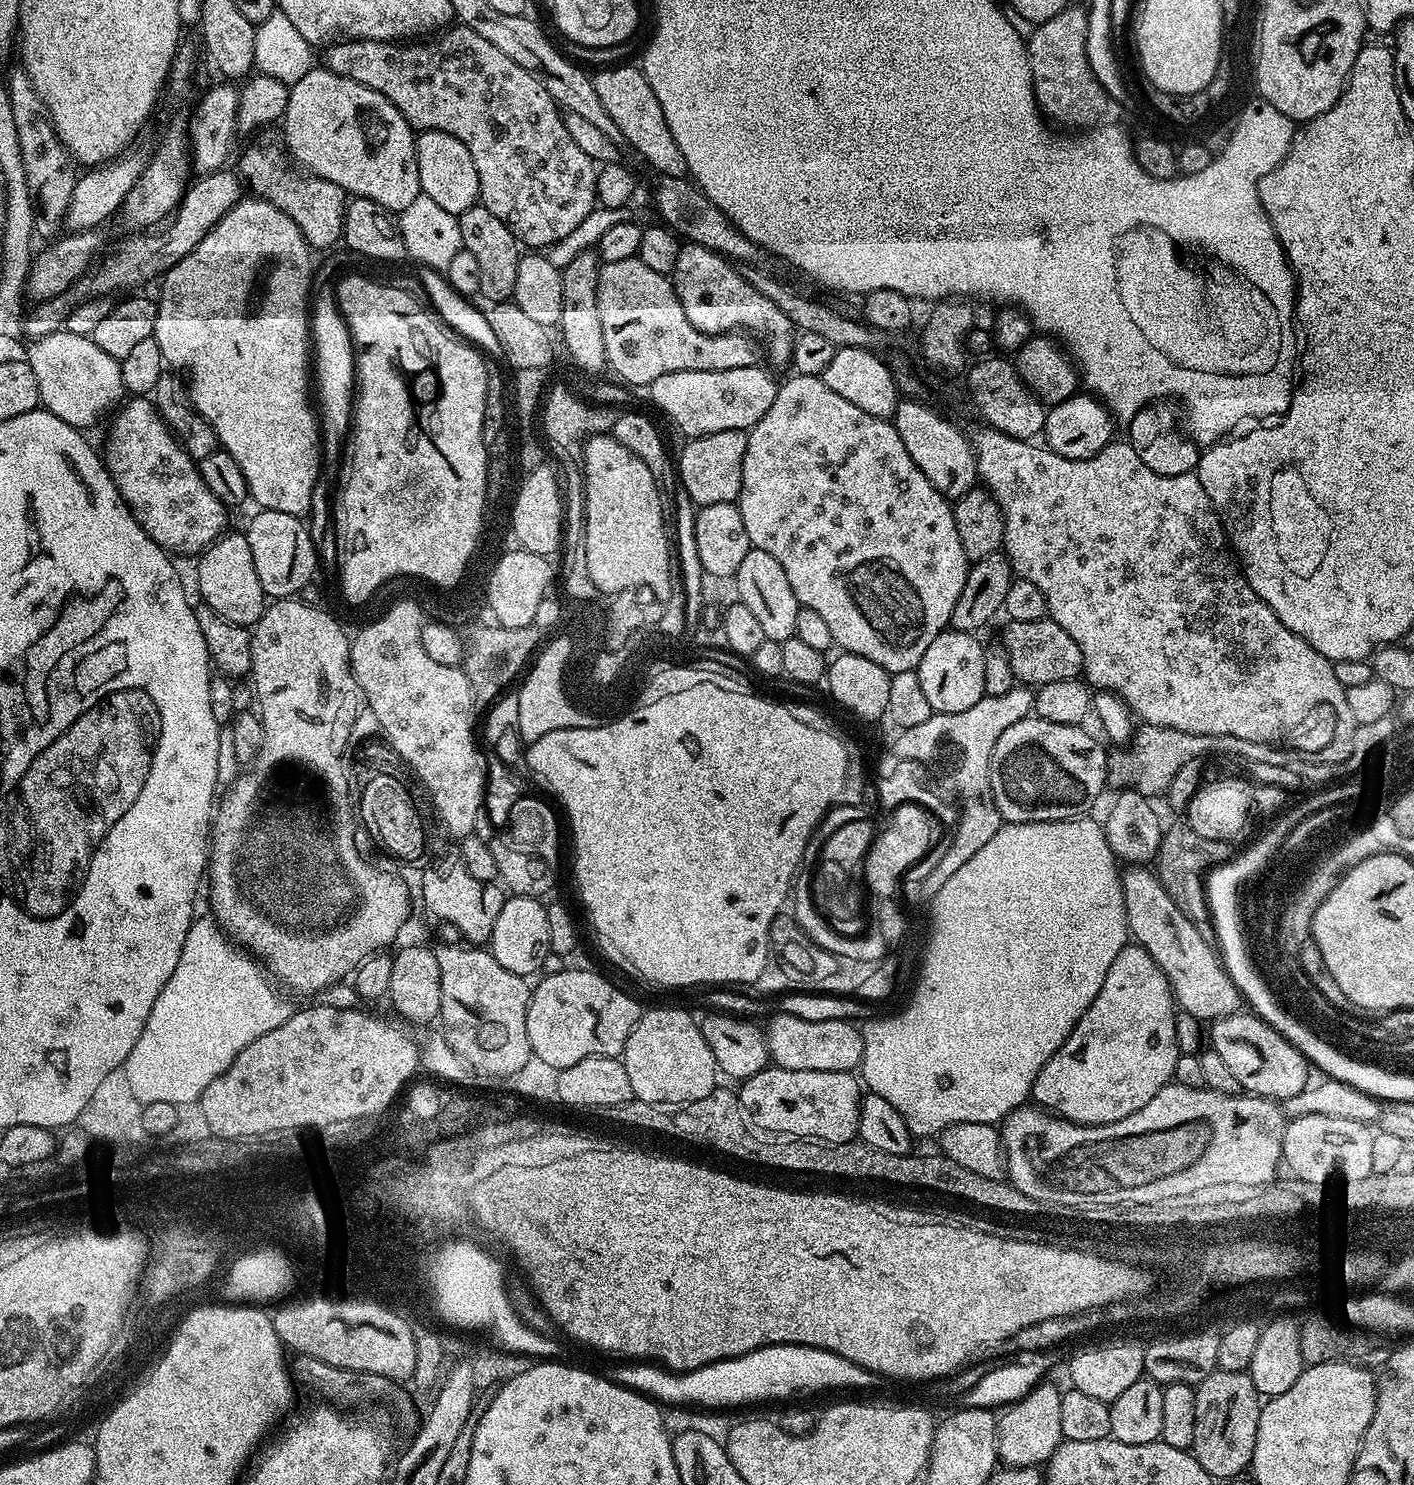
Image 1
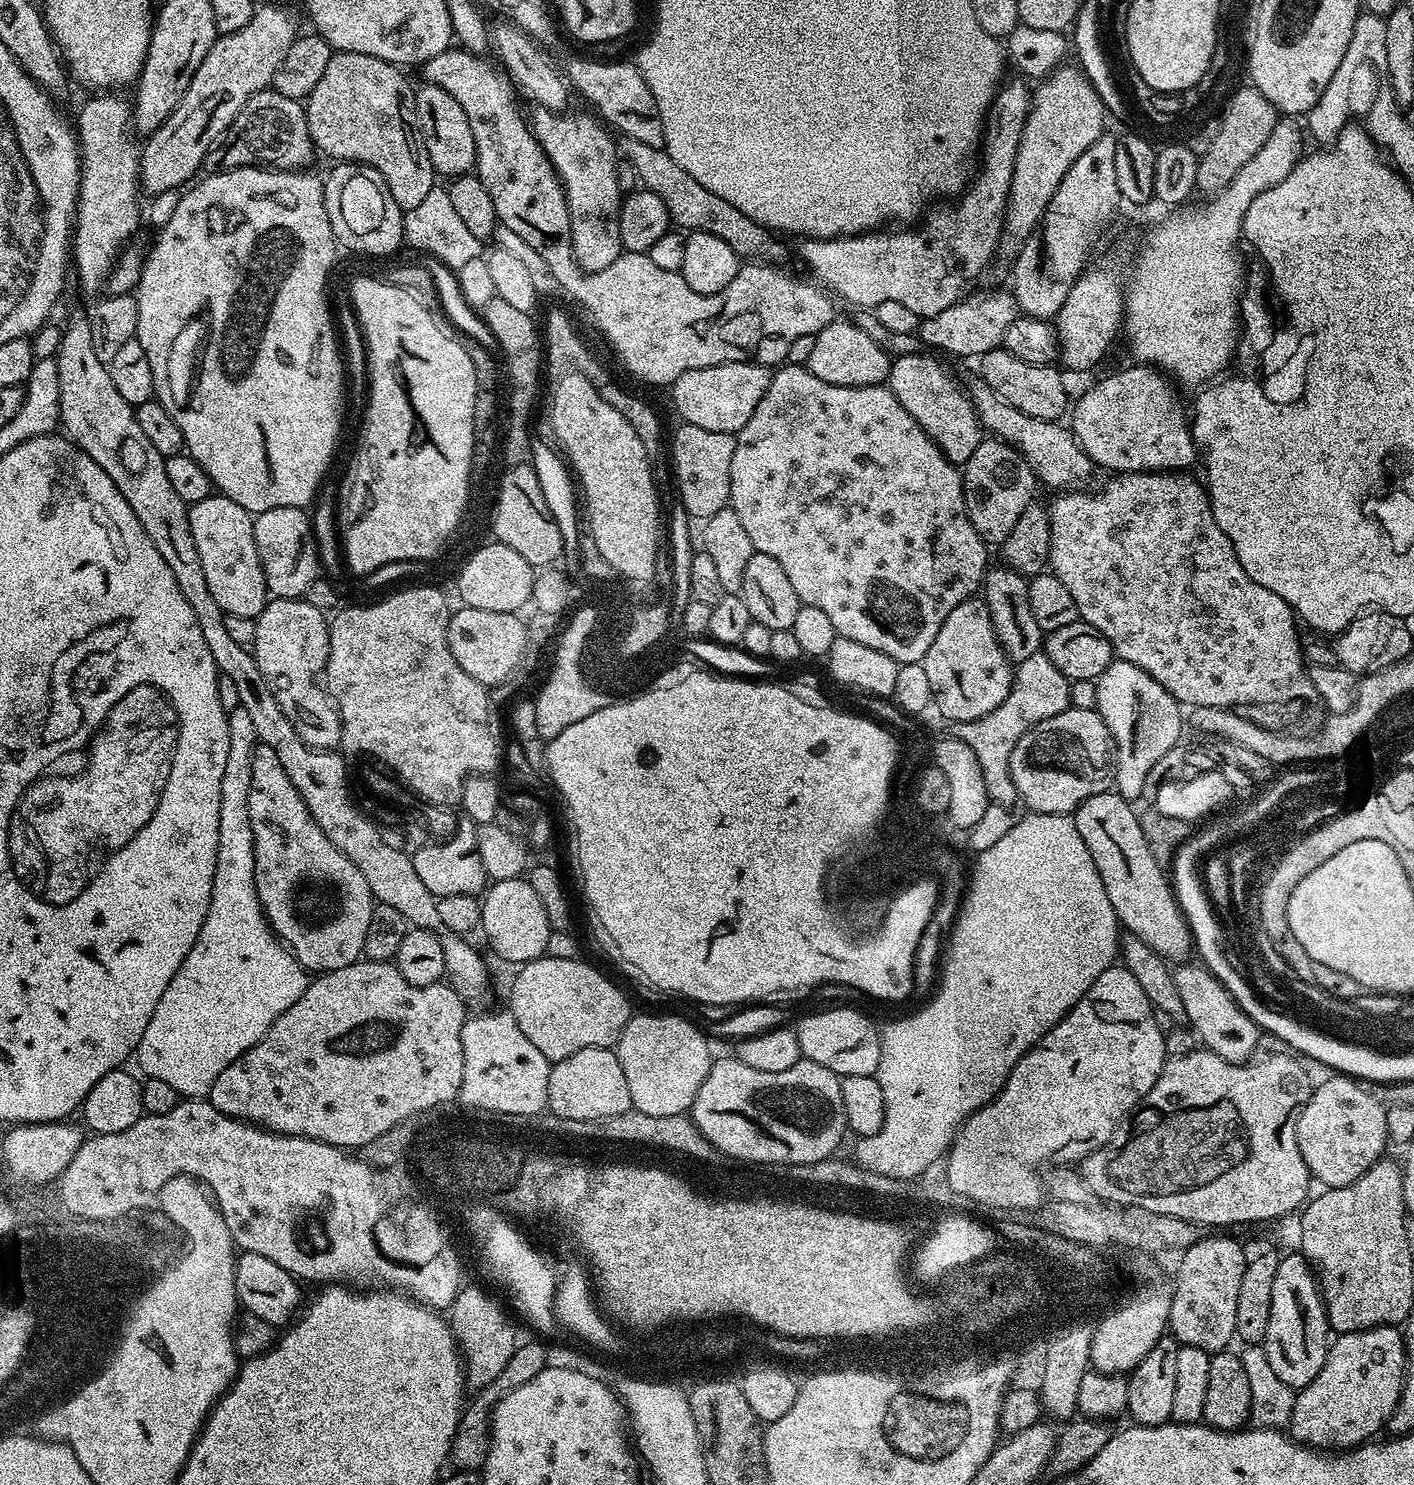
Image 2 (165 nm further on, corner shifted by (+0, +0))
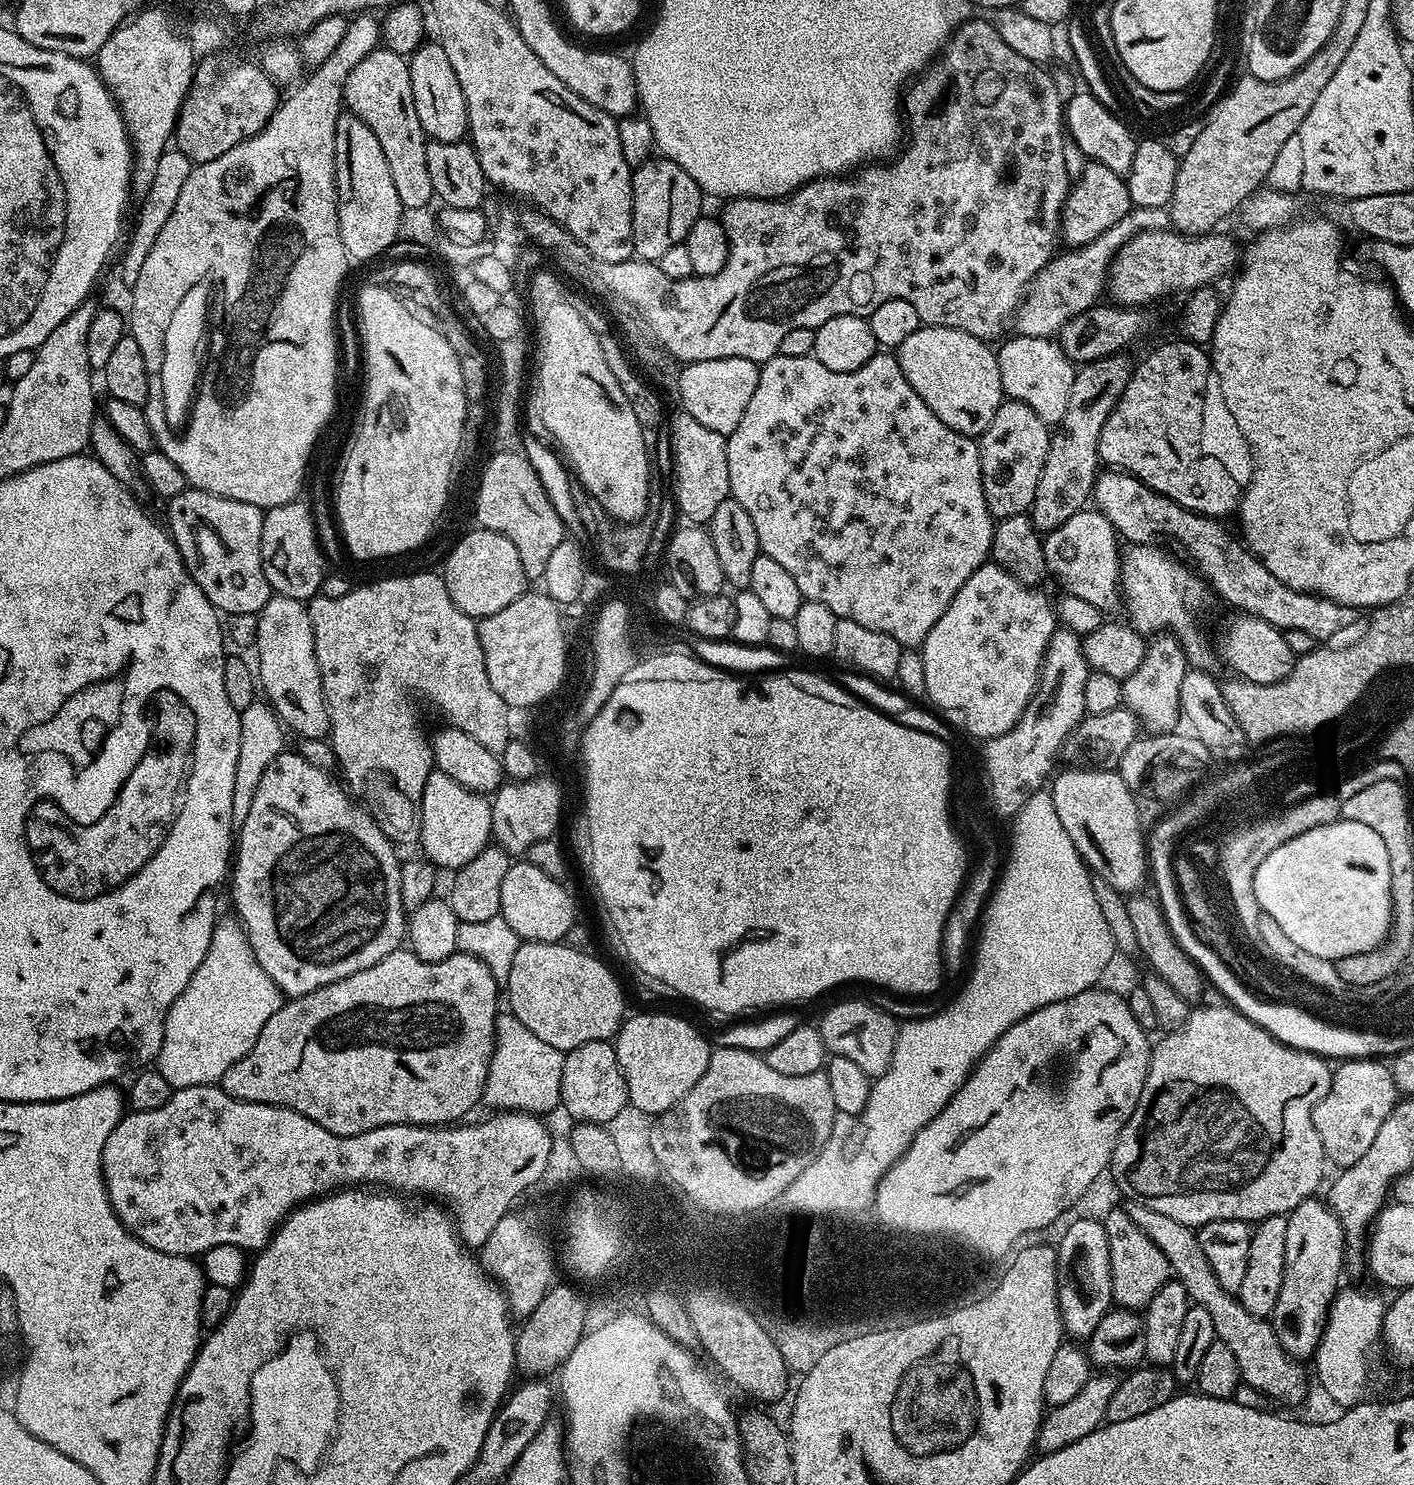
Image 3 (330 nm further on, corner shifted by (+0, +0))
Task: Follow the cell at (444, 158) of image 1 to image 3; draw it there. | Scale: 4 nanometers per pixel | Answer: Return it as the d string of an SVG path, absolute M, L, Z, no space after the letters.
M425 42L412 53L408 60L408 69L410 86L414 90L414 110L418 110L418 122L422 122L425 137L429 141L437 140L438 142L464 140L468 136L466 98L462 98L462 86L458 86L458 77L454 75L454 66L450 66L450 58L446 58L446 50L442 50L439 42Z

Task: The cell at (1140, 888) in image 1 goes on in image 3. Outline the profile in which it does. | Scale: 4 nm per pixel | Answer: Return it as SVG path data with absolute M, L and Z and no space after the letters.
M1072 766L1069 772L1058 772L1050 780L1054 810L1058 810L1058 822L1062 822L1062 830L1070 834L1070 842L1074 842L1080 859L1097 877L1104 879L1117 891L1123 894L1139 893L1150 873L1146 855L1146 836L1140 823L1137 797L1132 797L1133 789L1120 777L1119 771L1105 770L1100 766Z

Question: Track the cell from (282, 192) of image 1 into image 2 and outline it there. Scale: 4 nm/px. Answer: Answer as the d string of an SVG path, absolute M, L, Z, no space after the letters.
M272 87L262 89L234 118L234 122L229 126L222 143L206 154L203 171L211 174L213 172L223 172L229 168L255 168L261 164L263 167L281 172L298 172L309 167L308 164L315 156L318 156L317 149L310 138L308 129L308 119L304 113L305 105L294 98L286 98L283 94L278 94Z

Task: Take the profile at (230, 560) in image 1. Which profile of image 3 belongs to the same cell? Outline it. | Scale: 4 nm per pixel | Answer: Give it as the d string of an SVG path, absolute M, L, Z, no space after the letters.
M186 490L167 501L168 524L176 549L198 582L202 594L221 614L259 614L274 593L262 570L264 512L250 502L238 502L209 492Z

